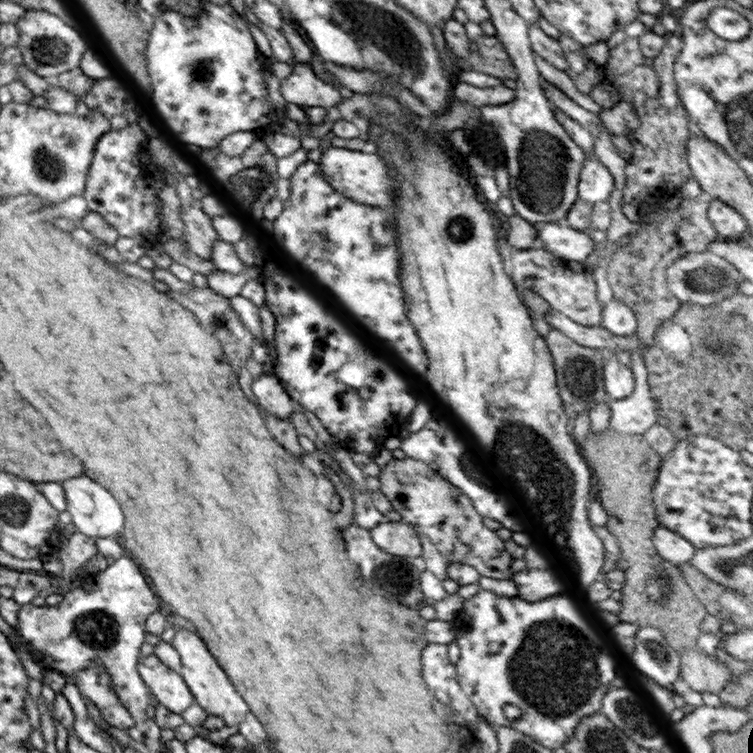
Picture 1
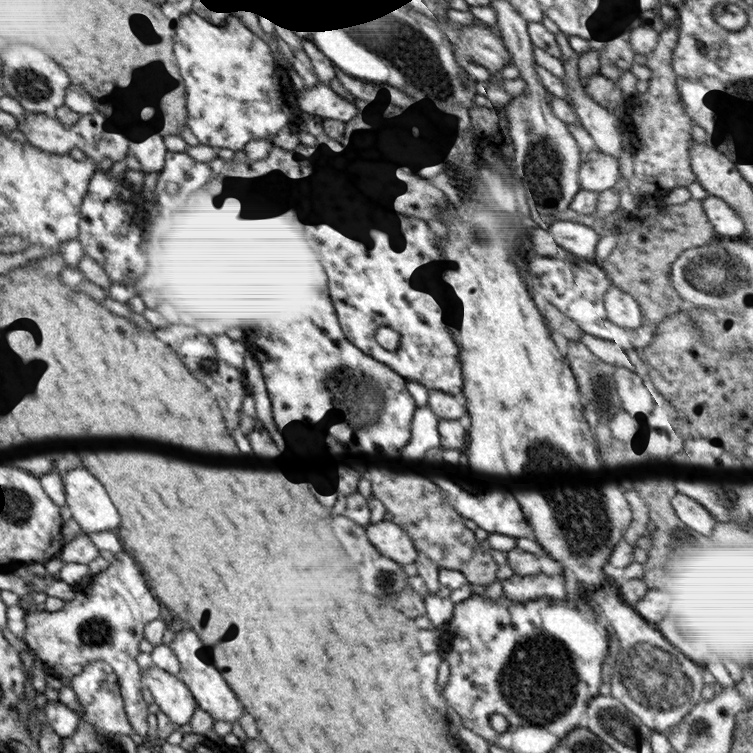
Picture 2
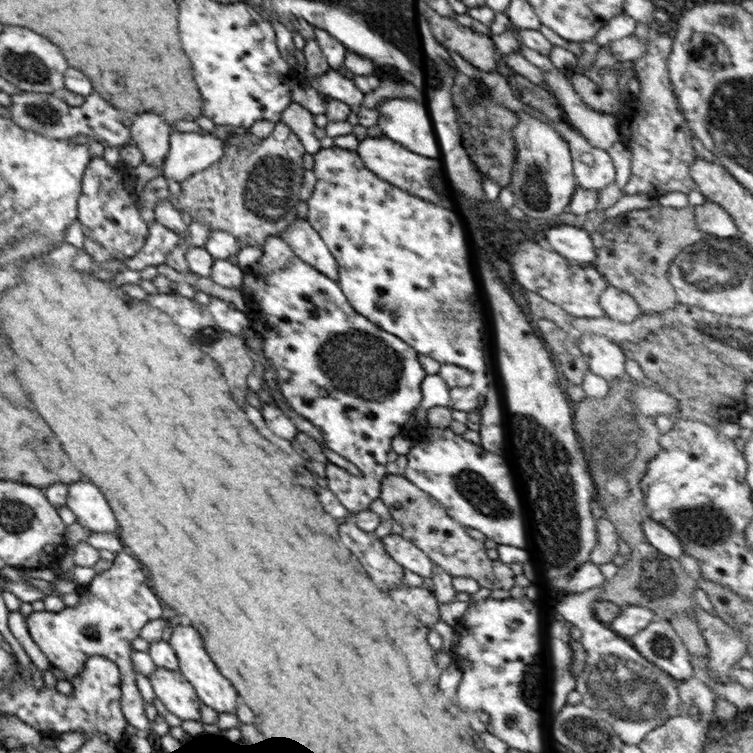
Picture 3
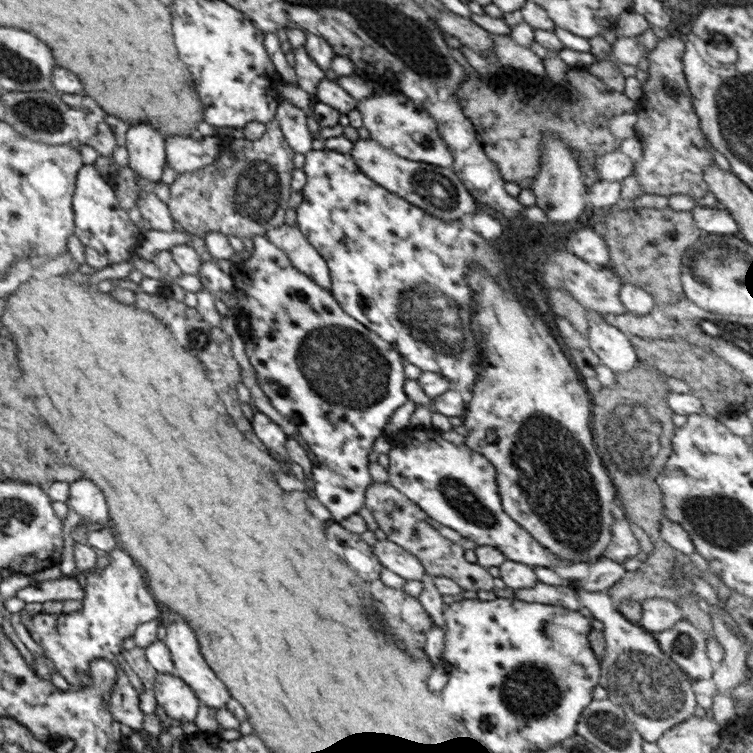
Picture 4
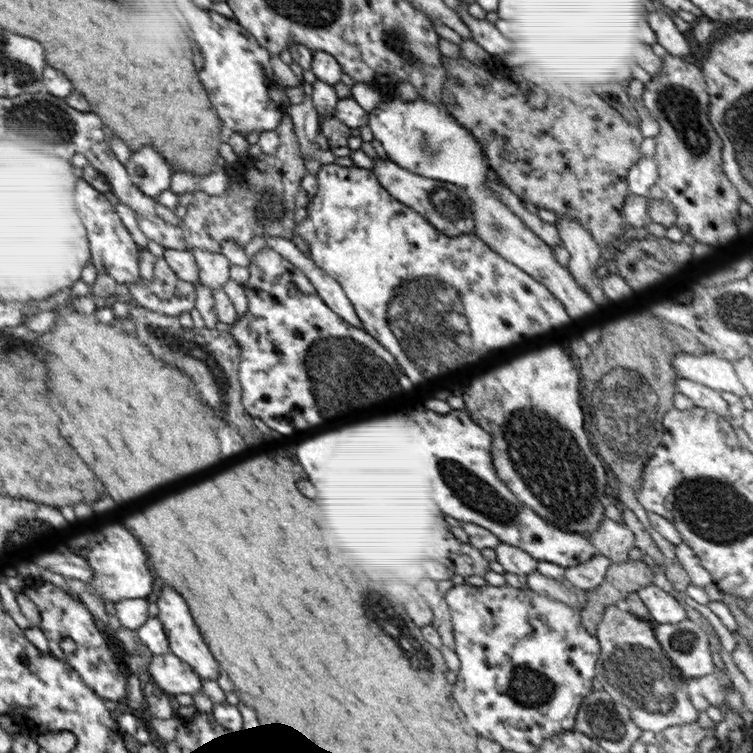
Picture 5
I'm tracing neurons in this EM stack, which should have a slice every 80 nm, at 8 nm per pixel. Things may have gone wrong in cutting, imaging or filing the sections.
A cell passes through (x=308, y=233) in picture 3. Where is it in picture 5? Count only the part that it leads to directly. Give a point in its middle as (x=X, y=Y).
(x=329, y=291)

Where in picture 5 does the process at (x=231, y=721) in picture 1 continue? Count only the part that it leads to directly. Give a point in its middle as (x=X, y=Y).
(x=186, y=642)

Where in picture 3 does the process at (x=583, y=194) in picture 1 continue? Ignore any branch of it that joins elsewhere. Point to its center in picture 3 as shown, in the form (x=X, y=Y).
(x=594, y=168)

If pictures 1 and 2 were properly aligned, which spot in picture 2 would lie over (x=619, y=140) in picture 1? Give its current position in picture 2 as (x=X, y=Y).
(x=619, y=133)

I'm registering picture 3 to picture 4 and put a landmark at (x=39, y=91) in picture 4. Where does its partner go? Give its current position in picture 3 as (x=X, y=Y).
(x=45, y=90)

